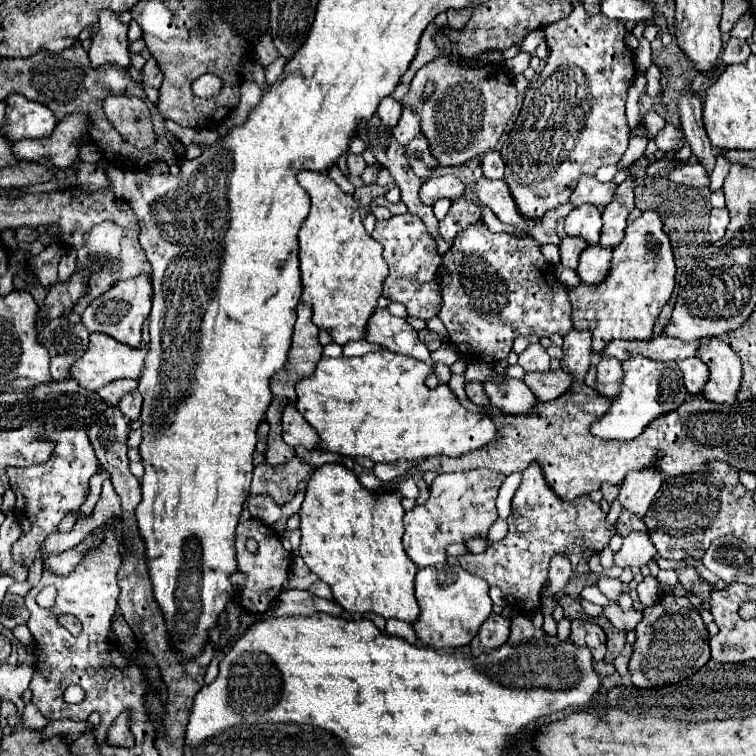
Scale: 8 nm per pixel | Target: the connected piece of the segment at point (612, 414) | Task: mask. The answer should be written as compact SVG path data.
M646 357L626 359L622 363L622 387L618 397L612 401L610 409L590 425L590 433L600 439L634 439L638 437L654 419L664 413L678 409L686 399L686 387L682 383L682 373L674 361L648 361Z

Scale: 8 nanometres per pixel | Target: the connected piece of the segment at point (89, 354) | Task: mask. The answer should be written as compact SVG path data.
M94 333L94 335L90 335L86 353L70 367L70 379L74 379L80 387L90 389L90 391L98 391L100 387L104 387L116 379L138 379L142 373L142 361L144 361L146 353L148 353L146 347L128 349L126 345L120 345L120 341L116 341L104 333Z

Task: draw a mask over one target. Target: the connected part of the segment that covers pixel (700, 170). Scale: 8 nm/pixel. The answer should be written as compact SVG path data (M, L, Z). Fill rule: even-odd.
M700 163L678 167L678 169L674 169L674 171L668 175L668 179L674 181L674 183L682 183L682 185L708 187L708 175L704 173L704 167L700 167Z

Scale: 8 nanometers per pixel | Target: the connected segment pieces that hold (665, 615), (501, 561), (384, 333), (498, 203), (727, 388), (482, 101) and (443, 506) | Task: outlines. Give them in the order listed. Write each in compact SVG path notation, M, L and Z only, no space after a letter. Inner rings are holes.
M666 595L658 605L666 609L644 609L644 619L636 627L636 643L630 657L630 679L636 687L656 687L682 681L696 673L710 659L708 631L686 631L686 613L674 601L676 595Z
M536 463L522 471L522 483L512 499L512 515L506 523L508 533L504 539L488 545L482 555L466 553L458 557L458 563L468 573L482 577L490 587L500 587L508 603L518 611L536 611L540 607L540 591L548 581L548 565L554 555L566 555L572 563L572 571L586 575L590 571L590 557L602 551L616 533L600 505L590 501L587 495L570 503L560 501L544 483L544 475Z
M376 309L368 321L368 341L378 343L384 349L394 353L410 355L420 361L430 359L430 351L424 343L420 343L418 333L410 327L410 323L402 317L390 315L388 309Z
M482 177L476 185L474 185L474 193L480 201L480 205L490 207L496 217L502 223L510 223L514 227L534 227L534 221L524 221L524 217L520 217L520 213L516 213L516 205L512 201L512 195L508 193L508 185L502 179L486 179Z
M722 337L704 339L698 357L710 369L710 379L702 389L704 399L730 407L736 405L736 395L742 379L740 357L730 349L730 345Z
M440 57L424 65L414 75L410 91L402 103L420 113L422 133L440 165L460 165L496 147L506 121L514 113L516 87L508 75L502 71L492 71L492 67L466 67L460 63L452 65L446 57ZM426 81L436 83L432 99L424 97Z
M488 469L444 473L432 481L432 495L424 505L416 505L404 515L404 547L408 557L422 569L446 563L446 545L466 543L472 537L488 537L488 529L498 517L496 497L506 477Z

